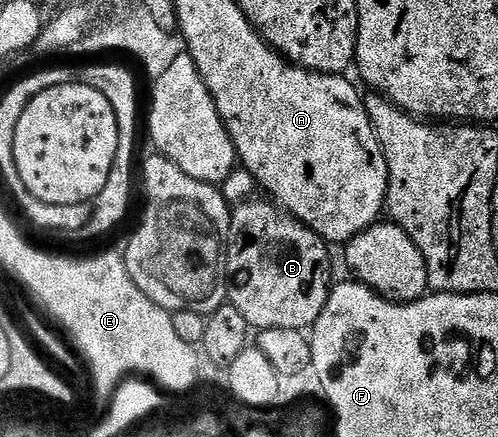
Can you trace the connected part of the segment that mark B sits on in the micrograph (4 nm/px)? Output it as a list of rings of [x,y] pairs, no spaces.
[[[249,200],[239,203],[232,210],[232,223],[228,225],[228,237],[226,239],[226,276],[228,277],[228,302],[238,308],[238,312],[242,312],[242,316],[246,316],[249,327],[255,328],[257,331],[269,330],[270,328],[294,328],[295,330],[307,331],[318,320],[318,316],[322,316],[322,308],[326,308],[326,300],[328,292],[333,285],[332,278],[332,258],[328,255],[330,250],[329,243],[323,238],[318,237],[313,230],[299,222],[291,214],[285,212],[279,205],[273,204],[271,201],[256,202],[257,200]]]

